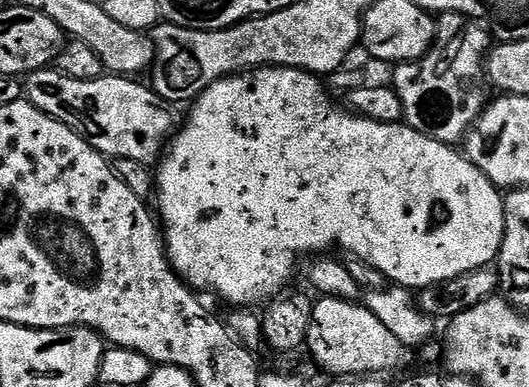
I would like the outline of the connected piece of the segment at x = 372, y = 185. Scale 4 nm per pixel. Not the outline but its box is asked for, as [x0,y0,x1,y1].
[155,67,505,309]

